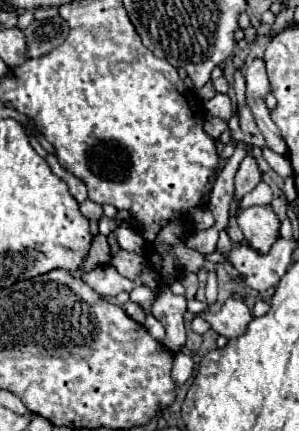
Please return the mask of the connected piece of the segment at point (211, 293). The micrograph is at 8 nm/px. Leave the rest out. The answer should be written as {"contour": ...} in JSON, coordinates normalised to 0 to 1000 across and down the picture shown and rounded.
{"contour":[[[719,629],[696,633],[689,661],[689,701],[696,708],[716,705],[726,696],[726,640]]]}

